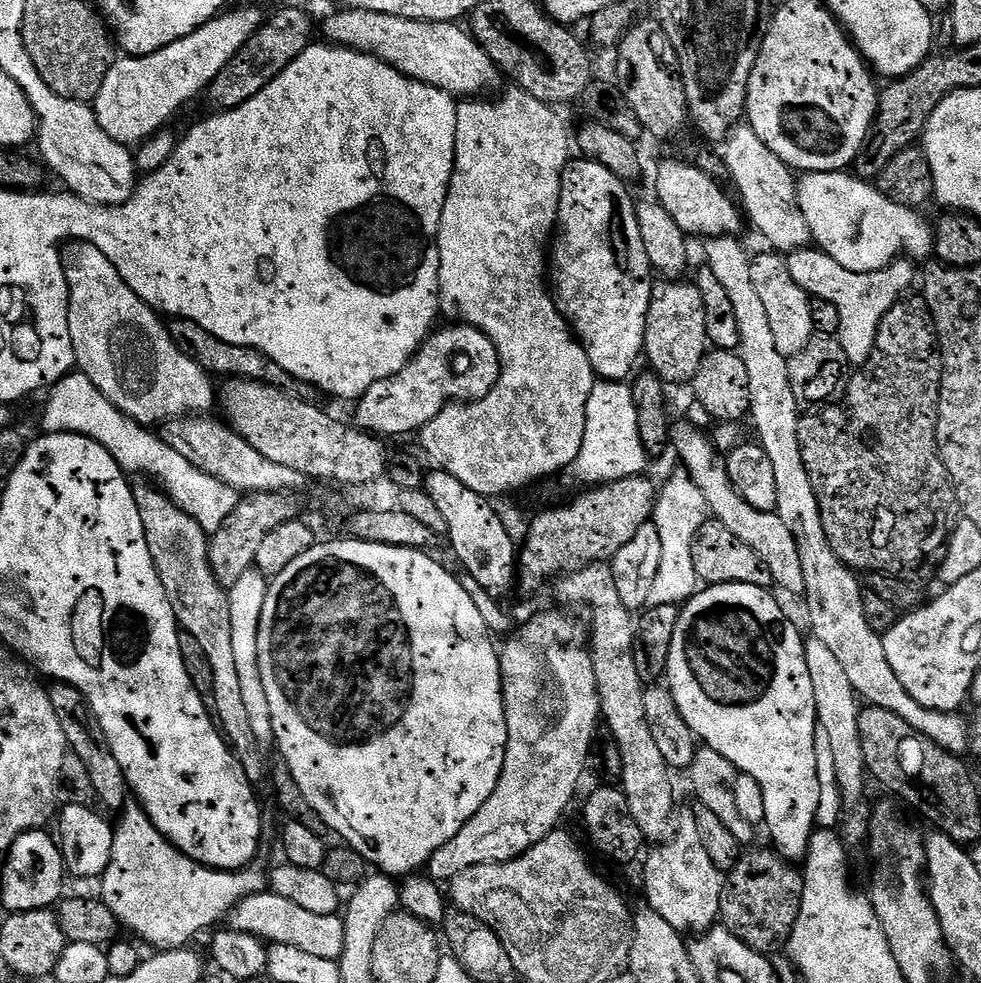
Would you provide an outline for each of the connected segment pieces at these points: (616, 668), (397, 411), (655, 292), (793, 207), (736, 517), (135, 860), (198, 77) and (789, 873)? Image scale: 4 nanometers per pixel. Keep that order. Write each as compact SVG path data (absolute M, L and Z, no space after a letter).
M611 563L591 564L577 572L567 573L555 584L556 596L562 603L588 604L592 611L590 651L594 678L598 682L603 723L608 723L611 739L615 740L622 754L619 783L626 802L630 802L630 814L634 814L634 822L638 822L638 830L642 830L645 841L663 842L674 828L672 811L676 808L676 796L672 793L673 773L654 742L654 734L650 734L650 725L646 723L646 706L642 703L646 685L638 674L638 666L634 666L633 613L622 606Z
M463 322L453 323L452 328L433 331L428 339L398 374L374 382L355 401L355 427L381 438L408 436L419 433L448 404L480 400L500 377L500 359L494 342L482 330Z
M660 278L653 283L650 310L646 314L646 330L644 331L643 355L648 356L647 367L658 373L665 385L691 385L692 379L698 374L698 366L702 366L704 357L709 351L710 343L706 330L706 308L703 306L702 294L695 283L684 278Z
M737 126L728 133L728 139L723 141L722 159L728 167L730 180L736 183L740 191L739 203L743 215L769 240L771 247L777 253L796 252L799 248L809 247L813 243L810 226L806 226L806 218L802 218L802 210L796 197L797 177L793 169L783 164L767 146L747 126Z
M673 423L672 434L670 437L670 448L674 453L680 455L683 471L687 472L688 477L702 490L702 494L708 503L709 513L734 534L766 566L772 571L772 583L778 589L785 588L788 592L793 592L797 598L803 597L806 578L802 578L802 558L798 558L798 546L794 542L794 534L790 534L788 527L782 523L782 518L775 512L763 512L754 506L750 506L738 494L738 490L730 482L728 477L728 466L725 457L718 451L715 443L708 440L692 424Z
M129 802L124 805L114 824L114 846L110 850L110 862L103 876L99 877L99 899L115 914L125 929L133 928L153 949L183 949L199 932L207 928L215 929L220 919L227 917L232 909L247 896L253 896L268 888L265 869L249 866L223 873L224 880L200 880L201 865L194 863L186 854L177 850L150 822L150 818L139 803Z
M236 8L227 12L154 54L124 54L114 61L94 101L98 126L102 126L114 142L136 146L139 140L154 135L183 104L190 103L199 92L201 95L209 88L226 62L250 42L262 23L259 10Z
M771 847L743 853L738 866L724 876L720 899L720 920L746 946L755 952L773 954L785 947L792 936L802 902L804 873Z

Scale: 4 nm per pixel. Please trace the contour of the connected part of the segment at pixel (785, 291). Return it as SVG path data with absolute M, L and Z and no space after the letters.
M767 250L761 256L752 256L750 266L750 278L754 282L756 293L762 302L762 307L766 309L766 314L770 317L770 327L774 334L774 342L778 346L778 354L783 356L793 356L810 342L816 327L812 321L812 300L798 282L794 282L794 277L790 275L787 259L775 251Z

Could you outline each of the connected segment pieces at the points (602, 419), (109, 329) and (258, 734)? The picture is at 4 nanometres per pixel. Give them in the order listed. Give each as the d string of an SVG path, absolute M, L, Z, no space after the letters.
M624 382L596 383L586 406L586 434L582 438L582 450L578 450L578 458L570 469L571 475L576 475L584 486L599 486L611 484L613 480L621 480L627 476L639 476L648 463L650 457L642 446L642 438L638 438L638 414L634 414L631 387Z
M77 238L67 241L61 247L60 257L62 258L62 270L66 274L66 286L68 287L68 321L70 322L70 342L74 346L74 354L76 355L75 367L84 371L85 378L100 391L97 393L103 399L109 400L117 410L126 414L131 420L136 420L145 426L162 426L168 420L177 420L178 417L189 414L208 414L217 407L218 392L214 384L212 388L213 377L205 372L202 366L198 366L198 362L186 358L186 354L182 354L182 350L178 350L178 346L172 340L172 335L168 333L168 324L161 319L155 308L146 302L142 302L142 298L138 298L138 294L134 294L134 290L130 290L130 286L126 286L122 274L118 274L118 270L114 266L114 262L110 262L110 258L106 258L106 254L102 254L102 250L98 250L98 246L94 246L91 239Z
M255 570L242 574L232 588L227 589L230 606L230 639L234 646L234 662L238 669L238 683L242 690L250 727L261 746L268 746L276 739L274 722L270 718L270 701L266 698L266 686L262 686L262 670L258 666L258 630L262 618L262 606L266 606L269 581Z

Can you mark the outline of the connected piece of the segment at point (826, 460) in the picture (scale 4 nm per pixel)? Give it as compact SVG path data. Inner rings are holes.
M905 294L894 302L894 306L890 306L886 318L882 318L882 322L878 326L878 338L870 358L851 373L848 388L844 391L842 399L839 402L821 407L819 410L812 410L801 415L798 426L798 446L800 447L798 459L804 463L804 468L808 471L807 487L812 488L818 498L826 538L830 542L834 554L838 554L840 561L860 574L887 572L889 576L920 582L923 576L928 576L931 572L933 575L937 571L936 559L948 543L948 537L958 516L958 505L952 479L942 462L940 451L936 445L940 383L942 382L942 366L944 365L940 360L940 339L936 333L936 323L930 314L930 306L925 302L923 295L912 295Z

